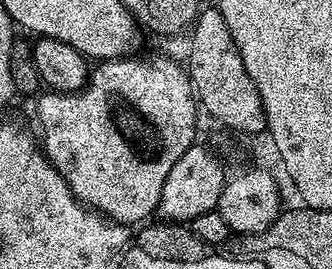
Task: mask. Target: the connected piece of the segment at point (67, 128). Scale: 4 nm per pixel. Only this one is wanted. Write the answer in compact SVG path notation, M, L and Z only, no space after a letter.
M126 55L124 57L115 57L112 61L103 61L100 62L90 72L89 81L86 83L85 87L81 89L78 93L59 93L56 91L45 91L40 94L36 98L37 101L37 117L41 120L41 133L39 129L39 137L43 142L43 152L46 157L48 157L51 164L59 170L59 172L63 175L63 179L67 183L67 187L71 187L71 191L76 195L78 201L84 203L84 205L88 205L90 209L96 209L97 212L103 214L103 216L109 218L111 221L117 221L120 225L127 225L130 227L136 226L136 221L138 223L144 222L146 219L152 218L154 214L157 213L157 204L159 203L159 199L163 195L163 183L167 183L167 174L171 171L171 167L175 167L176 161L180 159L183 155L183 151L187 151L197 140L197 113L199 114L199 102L193 92L193 82L189 80L189 74L183 68L182 62L181 65L177 61L172 61L169 57L137 57L138 55Z

